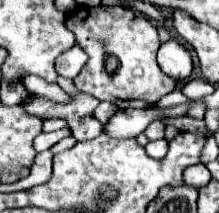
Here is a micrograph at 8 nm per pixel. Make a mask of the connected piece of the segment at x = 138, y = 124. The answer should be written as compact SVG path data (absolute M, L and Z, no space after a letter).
M190 103L169 108L150 107L150 109L118 109L114 117L104 125L104 133L112 135L114 139L128 139L138 137L152 119L167 120L188 114Z

